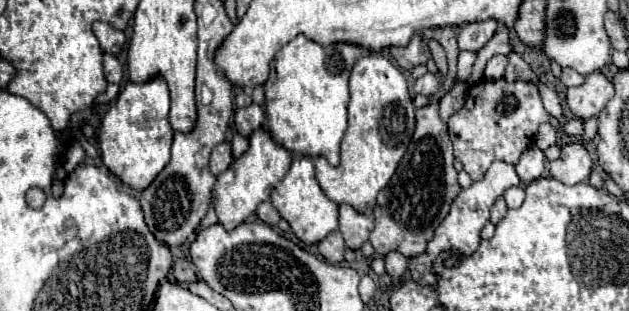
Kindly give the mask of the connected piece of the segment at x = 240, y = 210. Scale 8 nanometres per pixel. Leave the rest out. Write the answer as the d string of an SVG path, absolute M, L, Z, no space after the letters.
M261 127L249 137L249 149L239 159L235 159L229 169L221 175L217 175L215 187L213 187L213 207L217 213L217 219L225 229L235 229L237 225L245 223L249 219L257 205L263 201L269 201L269 195L273 187L285 177L291 165L291 153L283 147L277 147L269 133Z

